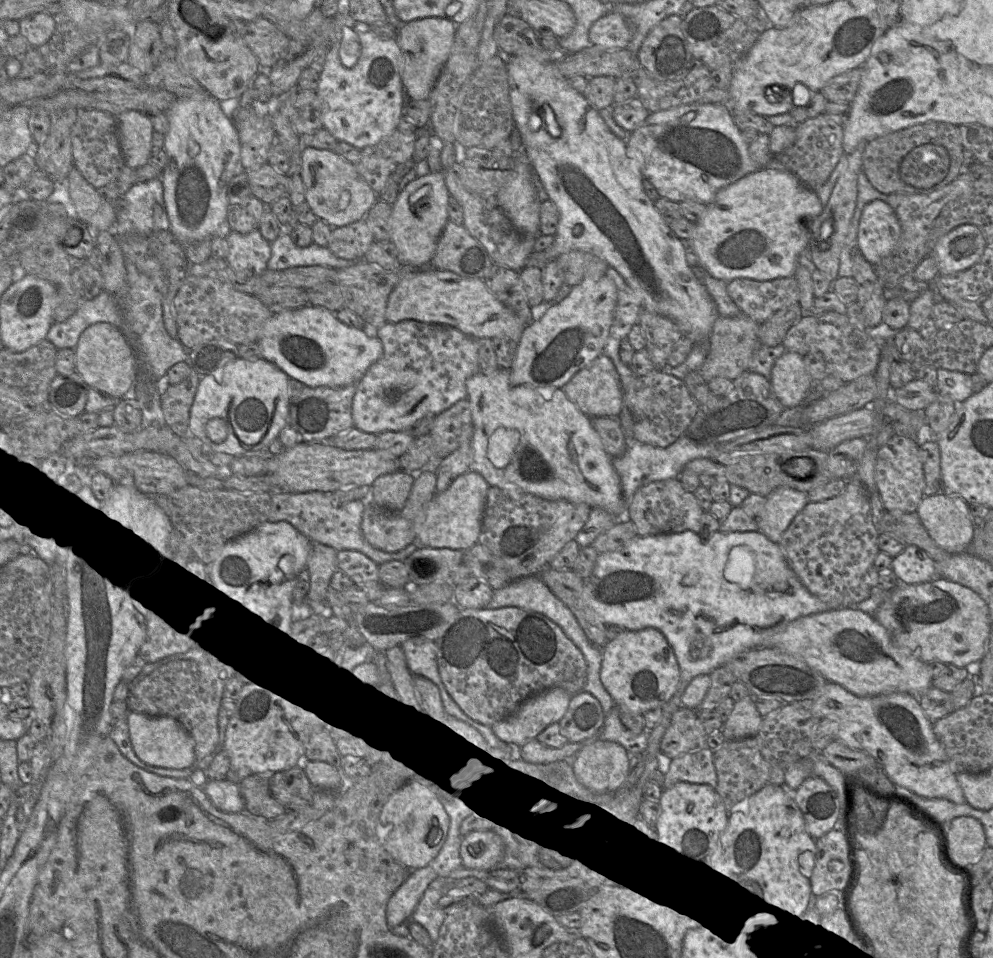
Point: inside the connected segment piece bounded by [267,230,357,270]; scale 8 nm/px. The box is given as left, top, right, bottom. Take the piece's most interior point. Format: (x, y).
(285, 253)

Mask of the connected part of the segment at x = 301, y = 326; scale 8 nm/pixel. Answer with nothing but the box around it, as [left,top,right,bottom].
[258,305,383,387]

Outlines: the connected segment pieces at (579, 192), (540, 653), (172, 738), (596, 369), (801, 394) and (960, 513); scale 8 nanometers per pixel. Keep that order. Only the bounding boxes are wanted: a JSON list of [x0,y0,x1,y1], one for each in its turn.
[[506,55,719,342],[435,607,586,725],[128,710,195,769],[563,354,624,418],[769,351,812,409],[916,492,974,554]]

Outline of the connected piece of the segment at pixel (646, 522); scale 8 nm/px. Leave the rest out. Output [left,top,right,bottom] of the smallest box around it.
[628,478,704,536]

